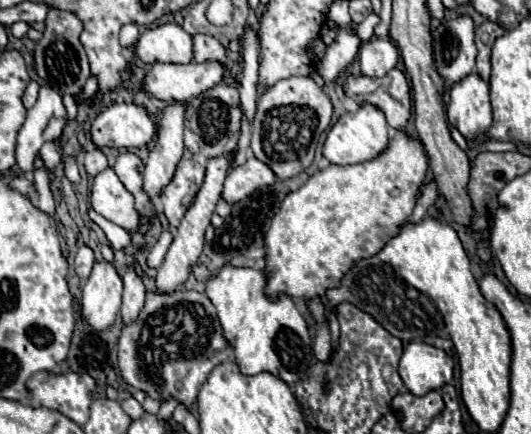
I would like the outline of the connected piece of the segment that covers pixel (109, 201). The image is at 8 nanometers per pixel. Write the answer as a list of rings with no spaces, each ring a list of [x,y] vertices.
[[[110,167],[102,171],[98,177],[94,177],[90,191],[90,205],[104,219],[124,227],[126,231],[138,225],[134,199],[130,199],[130,193],[126,191],[126,187],[122,187],[120,179],[114,175]]]

